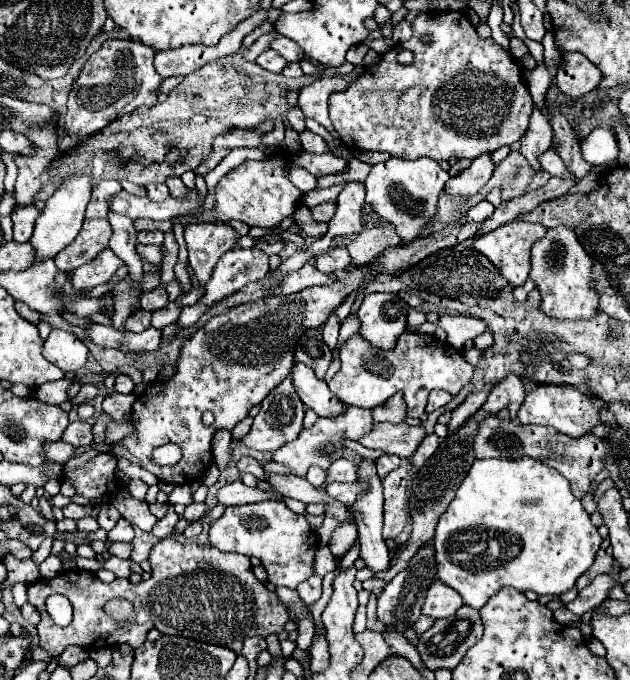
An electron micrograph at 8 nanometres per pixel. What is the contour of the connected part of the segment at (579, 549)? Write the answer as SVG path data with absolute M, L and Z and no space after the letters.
M521 456L517 460L475 460L469 474L457 488L455 500L439 516L433 538L437 578L457 590L463 598L463 604L477 610L483 608L491 594L495 594L501 586L511 586L519 592L533 590L539 596L559 596L567 592L575 586L575 580L593 564L599 544L601 536L597 526L593 526L591 516L581 506L581 500L573 496L569 480L555 472L555 468L531 456Z

